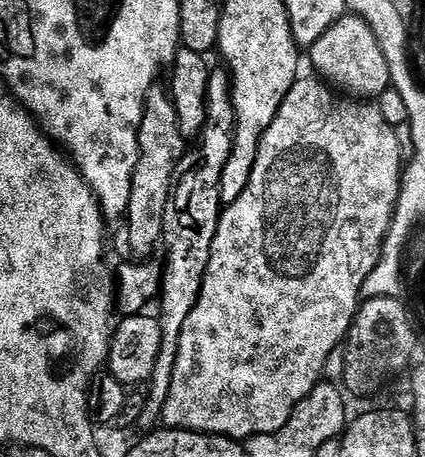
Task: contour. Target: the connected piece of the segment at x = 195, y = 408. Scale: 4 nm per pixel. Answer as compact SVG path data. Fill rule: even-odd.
M305 76L298 78L291 91L288 92L277 116L261 137L258 157L251 168L250 179L243 194L239 196L242 206L246 206L246 202L258 202L258 206L254 206L254 210L232 210L227 205L226 208L230 214L224 209L221 212L226 222L220 218L218 227L222 229L222 236L216 235L215 240L218 246L214 244L211 246L211 258L214 262L208 260L206 272L210 278L204 276L202 291L199 293L195 307L192 308L191 315L188 316L188 320L184 321L183 331L180 332L179 355L172 374L171 391L168 392L168 400L164 404L161 419L167 427L235 440L249 440L258 434L276 433L288 424L294 410L308 397L314 386L323 381L328 358L336 347L346 342L351 333L362 298L361 286L368 280L372 270L378 266L382 248L386 245L386 234L394 218L394 209L398 206L404 173L402 142L398 139L397 132L390 127L389 120L374 107L374 104L366 100L355 100L353 97L343 96L331 89L325 81L314 78L305 78ZM278 194L282 194L282 206L286 206L286 210L278 210ZM262 202L274 202L274 210L262 210ZM238 214L282 214L282 222L290 222L290 226L282 226L282 234L286 234L286 238L282 238L282 246L274 246L274 238L266 238L266 226L262 226L262 222L254 222L254 230L250 230L250 222L238 222ZM230 222L234 222L238 230L246 230L246 234L238 234L238 230L234 230ZM250 234L258 234L258 238L254 238L254 242L258 242L258 250L254 250L254 254L230 254L230 250L226 250L226 246L238 246L240 238L250 239Z

